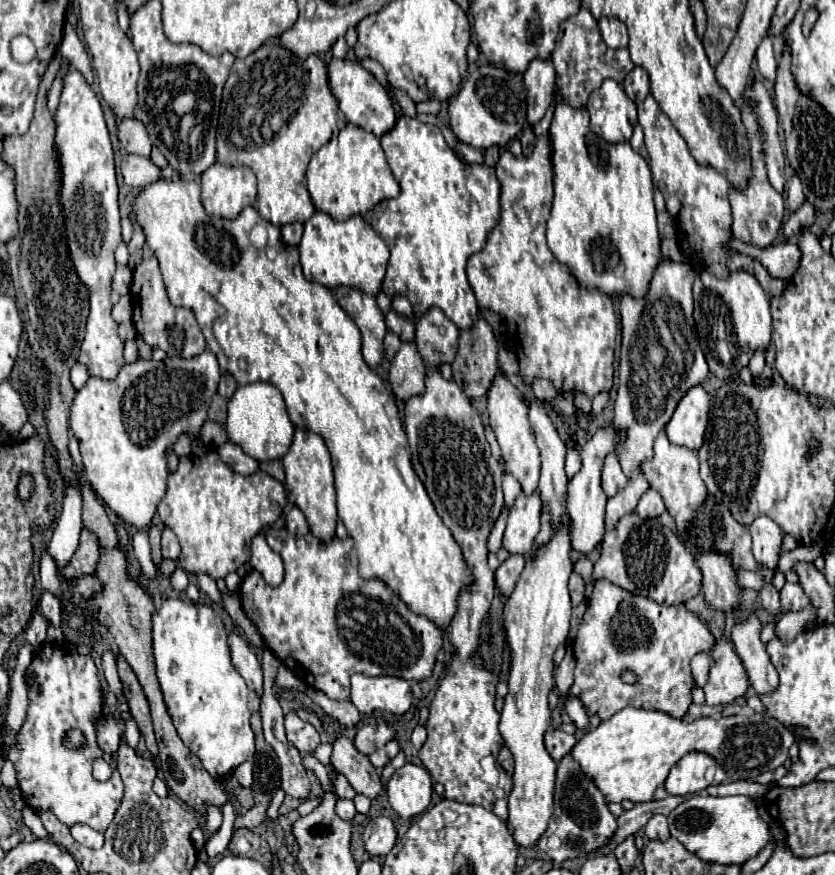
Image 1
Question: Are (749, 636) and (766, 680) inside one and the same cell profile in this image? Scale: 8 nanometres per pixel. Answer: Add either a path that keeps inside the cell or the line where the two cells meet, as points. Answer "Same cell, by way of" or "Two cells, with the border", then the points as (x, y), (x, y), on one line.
Same cell, by way of (765, 680)

